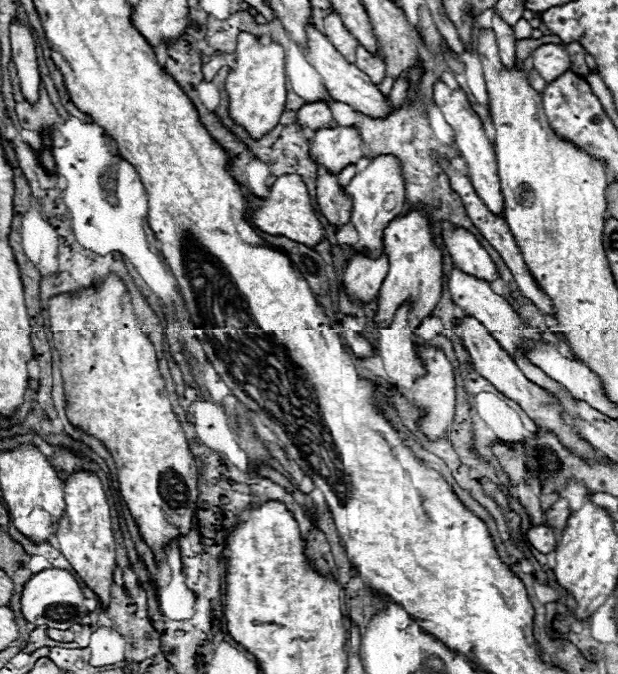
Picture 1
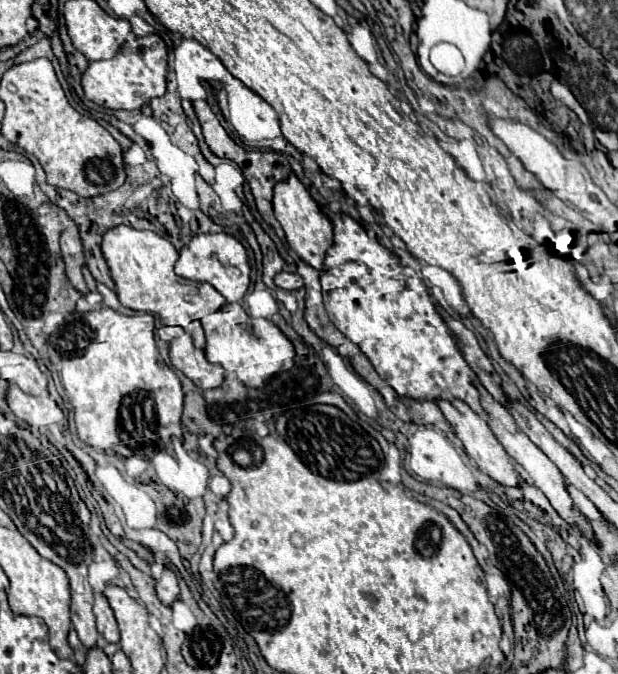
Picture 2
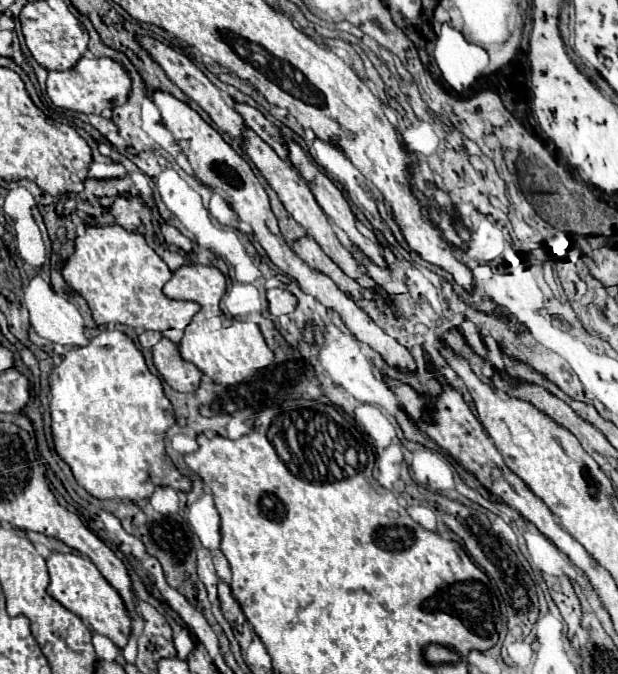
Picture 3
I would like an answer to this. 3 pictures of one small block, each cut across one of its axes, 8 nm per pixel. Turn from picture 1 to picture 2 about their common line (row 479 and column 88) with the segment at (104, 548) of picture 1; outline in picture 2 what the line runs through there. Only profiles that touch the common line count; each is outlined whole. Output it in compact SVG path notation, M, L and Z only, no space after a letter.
M148 34L148 36L130 36L124 46L120 48L118 56L102 62L90 62L88 70L82 76L82 86L84 94L88 100L96 102L98 106L112 108L112 110L136 110L144 104L148 104L152 98L164 96L166 94L166 74L168 74L168 48L164 40L158 34Z

